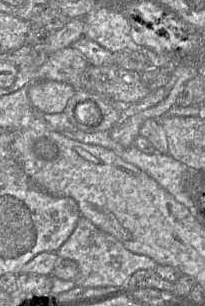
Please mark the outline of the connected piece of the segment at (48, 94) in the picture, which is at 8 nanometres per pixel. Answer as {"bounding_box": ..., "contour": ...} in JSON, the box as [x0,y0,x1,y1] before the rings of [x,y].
{"bounding_box":[29,80,75,114],"contour":[[[51,80],[35,81],[29,88],[32,105],[46,114],[62,113],[75,94],[71,85]]]}

